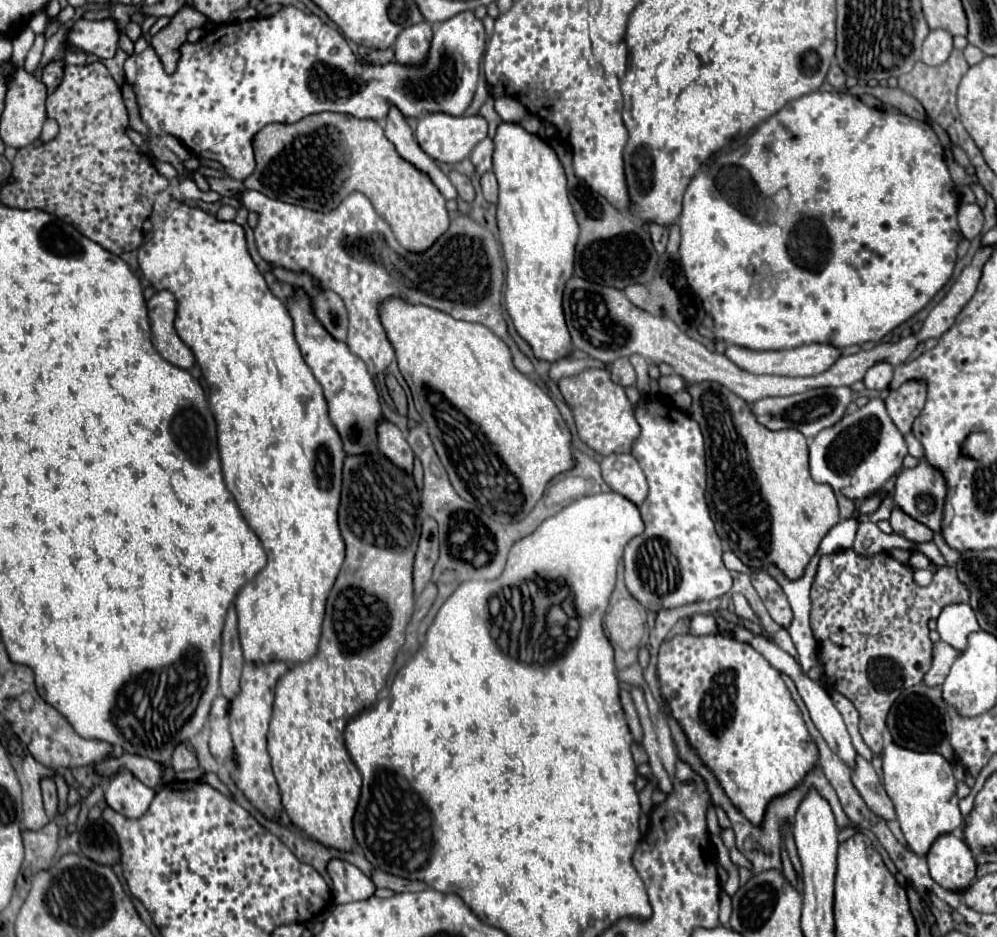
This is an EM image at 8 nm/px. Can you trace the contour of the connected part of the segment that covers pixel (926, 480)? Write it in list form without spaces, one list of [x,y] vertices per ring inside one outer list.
[[[926,459],[914,469],[904,469],[896,479],[894,503],[914,521],[938,533],[942,527],[942,507],[946,497],[946,483]]]

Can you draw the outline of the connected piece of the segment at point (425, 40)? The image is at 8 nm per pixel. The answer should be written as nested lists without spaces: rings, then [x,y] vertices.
[[[420,21],[412,27],[406,27],[394,43],[396,61],[404,65],[422,63],[424,55],[428,55],[430,39],[432,39],[432,27],[428,21]]]

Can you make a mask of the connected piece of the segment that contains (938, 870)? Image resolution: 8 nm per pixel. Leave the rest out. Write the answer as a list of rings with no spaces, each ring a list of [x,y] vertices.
[[[954,833],[936,839],[926,859],[932,879],[948,891],[966,891],[976,879],[972,849]]]

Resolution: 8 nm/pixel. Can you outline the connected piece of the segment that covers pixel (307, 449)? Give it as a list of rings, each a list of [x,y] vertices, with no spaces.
[[[162,191],[156,197],[154,209],[162,209],[162,221],[156,225],[156,229],[150,233],[150,237],[146,239],[146,243],[138,249],[138,263],[140,269],[144,273],[144,277],[156,287],[156,289],[168,289],[174,293],[176,301],[178,301],[178,315],[176,315],[176,331],[180,335],[180,339],[192,349],[192,353],[196,351],[196,364],[202,370],[202,377],[207,385],[208,402],[216,425],[218,425],[218,449],[220,449],[220,459],[222,459],[222,473],[224,473],[224,481],[228,475],[228,491],[234,495],[236,505],[242,513],[242,517],[248,521],[248,525],[254,529],[254,533],[258,535],[258,539],[262,541],[262,547],[268,555],[268,563],[266,567],[248,583],[240,589],[238,597],[236,597],[236,611],[238,611],[238,631],[240,631],[240,643],[242,643],[242,651],[244,651],[244,661],[246,663],[272,663],[272,661],[290,661],[290,665],[294,663],[306,663],[308,659],[312,659],[318,653],[318,641],[322,635],[322,621],[324,621],[324,609],[326,609],[326,599],[328,593],[340,573],[344,555],[346,555],[346,545],[344,539],[340,535],[340,527],[338,527],[338,507],[340,507],[340,489],[342,489],[342,465],[344,465],[344,449],[340,443],[340,435],[336,435],[336,429],[330,423],[328,417],[328,407],[326,407],[326,399],[322,395],[322,387],[320,383],[314,379],[310,367],[304,363],[298,343],[294,341],[294,331],[292,331],[292,319],[286,311],[286,305],[276,299],[272,295],[272,291],[268,289],[264,277],[260,275],[260,271],[256,269],[248,249],[246,249],[246,237],[244,237],[244,229],[234,223],[222,223],[216,221],[216,217],[204,213],[198,207],[180,203],[178,199],[174,199],[168,191]]]

